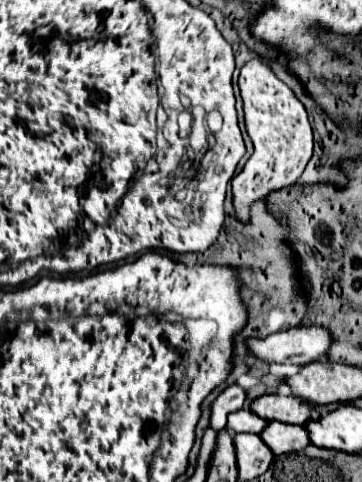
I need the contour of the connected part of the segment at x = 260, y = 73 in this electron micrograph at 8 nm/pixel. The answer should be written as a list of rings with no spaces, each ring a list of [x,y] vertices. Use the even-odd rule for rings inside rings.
[[[262,60],[246,62],[240,72],[238,86],[244,100],[246,132],[254,142],[254,154],[244,164],[242,172],[232,178],[236,216],[246,222],[248,206],[254,200],[262,200],[268,192],[290,186],[300,178],[313,155],[314,139],[311,124],[306,118],[306,108],[294,92],[274,76],[268,64]]]

